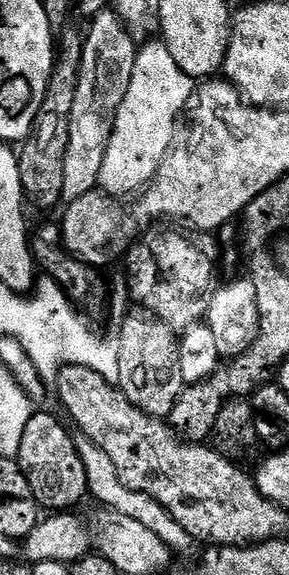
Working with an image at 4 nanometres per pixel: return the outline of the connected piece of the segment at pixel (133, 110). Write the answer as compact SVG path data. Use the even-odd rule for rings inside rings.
M164 41L146 42L138 50L131 85L115 117L114 132L99 171L99 187L104 194L122 197L128 191L140 193L148 187L179 134L177 118L190 106L194 95L195 81L179 69Z

